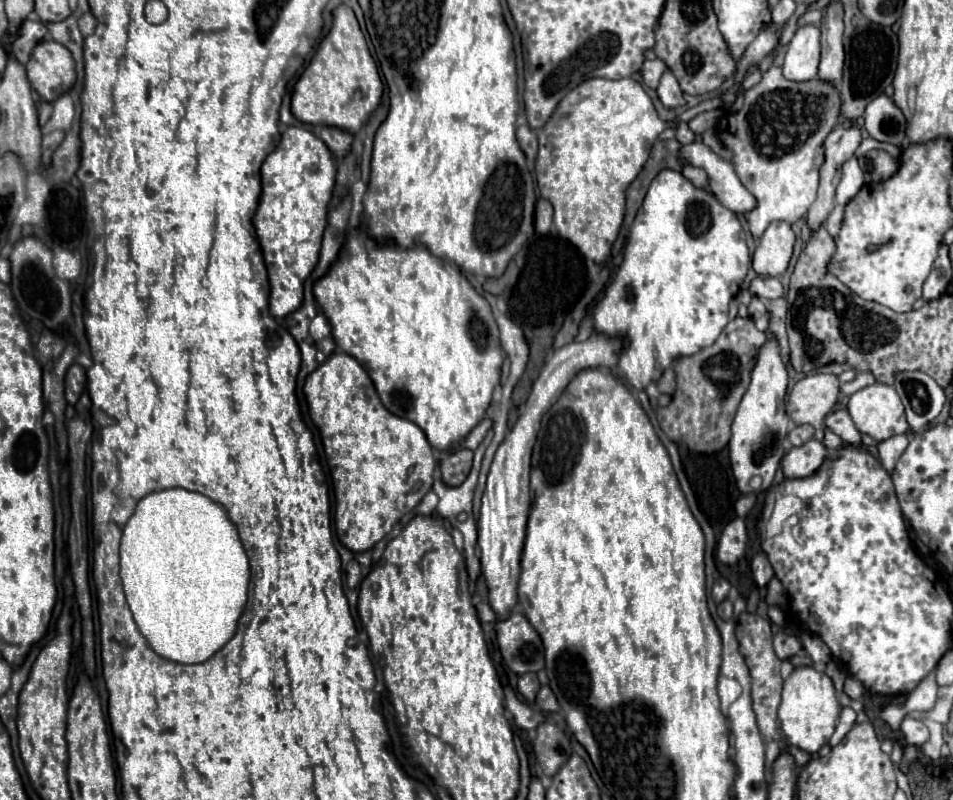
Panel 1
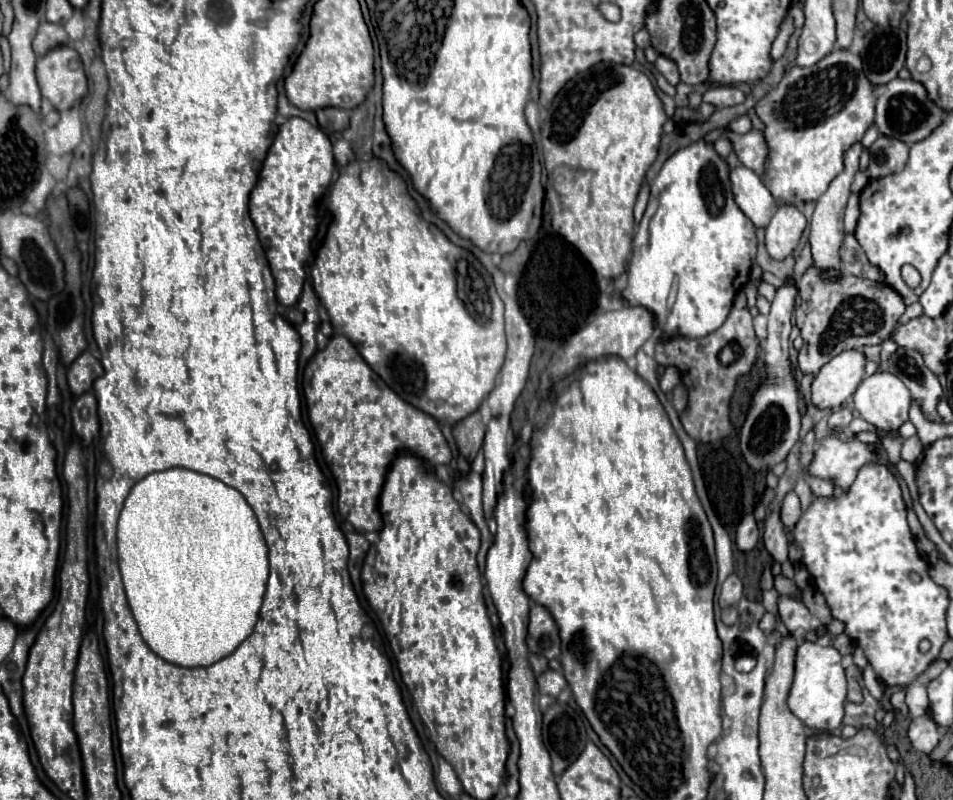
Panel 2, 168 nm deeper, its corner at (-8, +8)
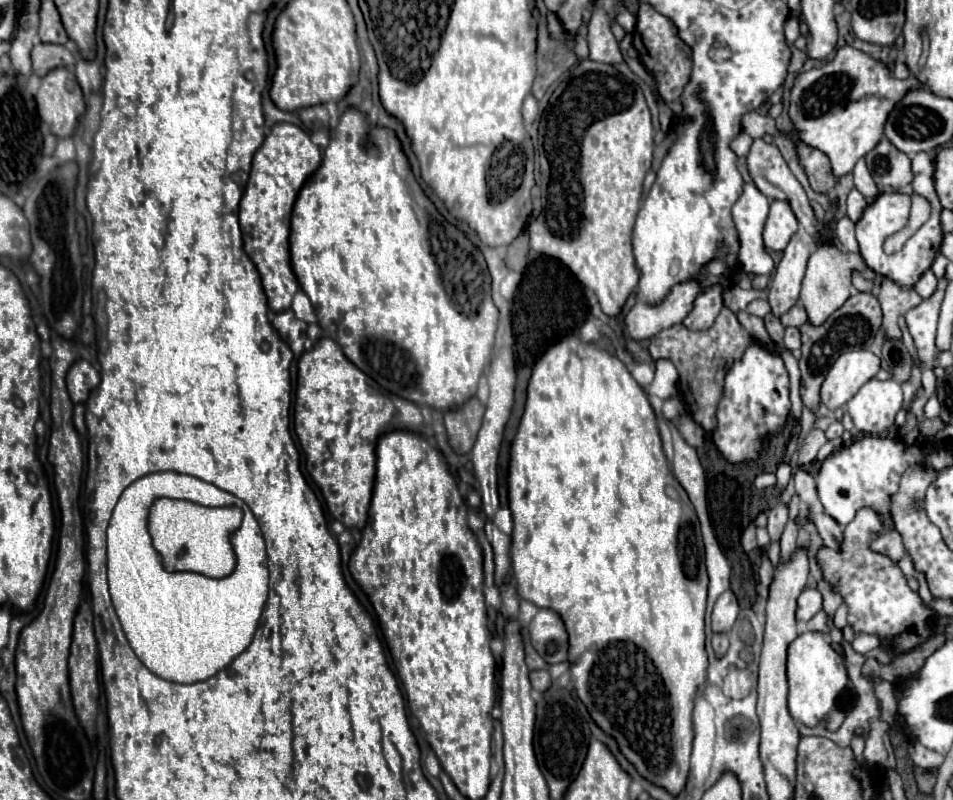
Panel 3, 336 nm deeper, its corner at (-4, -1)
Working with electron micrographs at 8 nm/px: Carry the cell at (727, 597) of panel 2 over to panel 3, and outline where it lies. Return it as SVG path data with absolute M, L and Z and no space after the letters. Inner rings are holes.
M725 590L717 598L715 608L713 608L713 616L711 616L713 632L729 632L737 620L737 614L739 614L739 604L737 604L735 594L731 590Z

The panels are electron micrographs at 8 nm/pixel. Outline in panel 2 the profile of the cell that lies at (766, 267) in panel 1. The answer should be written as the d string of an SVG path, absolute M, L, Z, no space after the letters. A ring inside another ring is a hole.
M791 203L779 205L771 223L765 227L765 245L773 259L785 259L793 253L805 229L805 215Z

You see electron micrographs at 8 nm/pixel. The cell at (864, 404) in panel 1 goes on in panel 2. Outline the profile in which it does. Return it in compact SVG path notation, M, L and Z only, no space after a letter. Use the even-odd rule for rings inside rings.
M887 371L865 377L853 395L853 407L859 415L885 433L895 433L907 421L909 405L909 389Z

